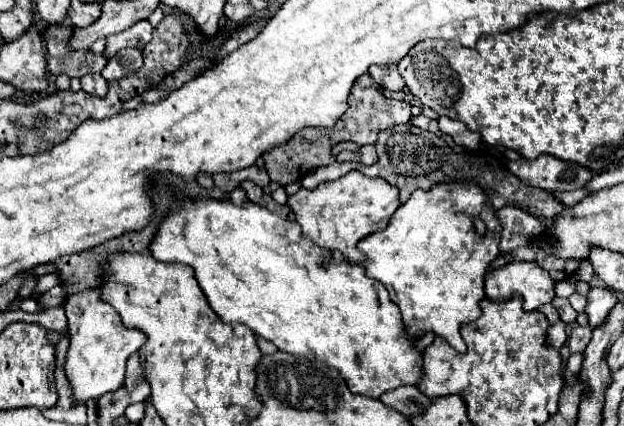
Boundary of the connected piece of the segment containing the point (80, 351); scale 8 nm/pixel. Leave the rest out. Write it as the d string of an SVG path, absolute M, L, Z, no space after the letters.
M102 287L84 289L82 293L70 295L64 309L70 331L70 349L66 353L64 369L74 397L78 401L88 401L120 389L124 381L126 359L146 343L146 333L140 329L126 329L122 325L118 311L110 303L102 301Z

